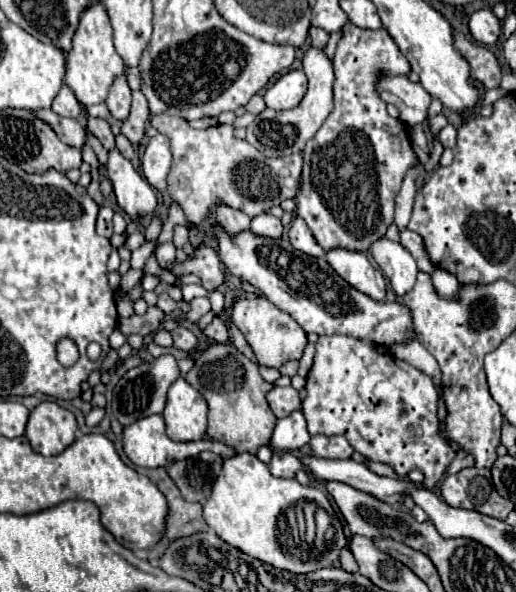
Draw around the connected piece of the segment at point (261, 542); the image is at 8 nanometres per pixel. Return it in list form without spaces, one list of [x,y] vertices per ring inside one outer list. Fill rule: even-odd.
[[[240,453],[232,459],[224,461],[222,473],[216,479],[212,495],[204,505],[204,521],[228,545],[240,549],[242,553],[246,553],[254,559],[260,559],[262,563],[268,563],[276,569],[290,571],[294,575],[318,571],[322,567],[332,567],[338,561],[340,549],[348,547],[346,535],[342,533],[342,525],[338,523],[336,513],[325,492],[312,485],[300,485],[296,479],[272,477],[268,465],[250,453]],[[298,501],[314,501],[316,505],[326,509],[326,513],[334,519],[334,527],[336,527],[334,549],[328,551],[320,559],[312,559],[312,563],[300,563],[300,559],[292,559],[292,555],[288,555],[288,551],[284,551],[284,547],[280,547],[280,535],[278,535],[276,523],[274,523],[274,511],[286,511],[290,505],[294,505]]]

